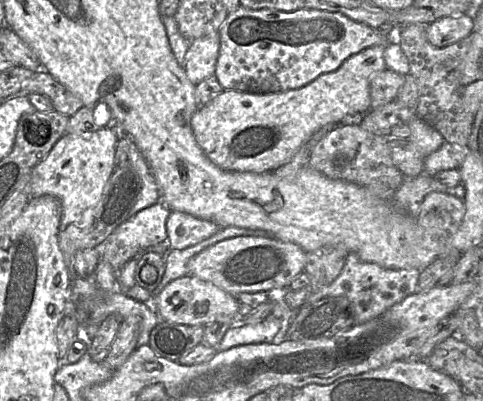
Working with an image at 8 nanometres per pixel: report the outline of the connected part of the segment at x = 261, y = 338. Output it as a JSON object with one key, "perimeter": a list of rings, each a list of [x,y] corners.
{"perimeter":[[[271,314],[262,321],[253,324],[234,324],[215,346],[217,352],[247,345],[271,343],[282,326],[282,320]]]}

